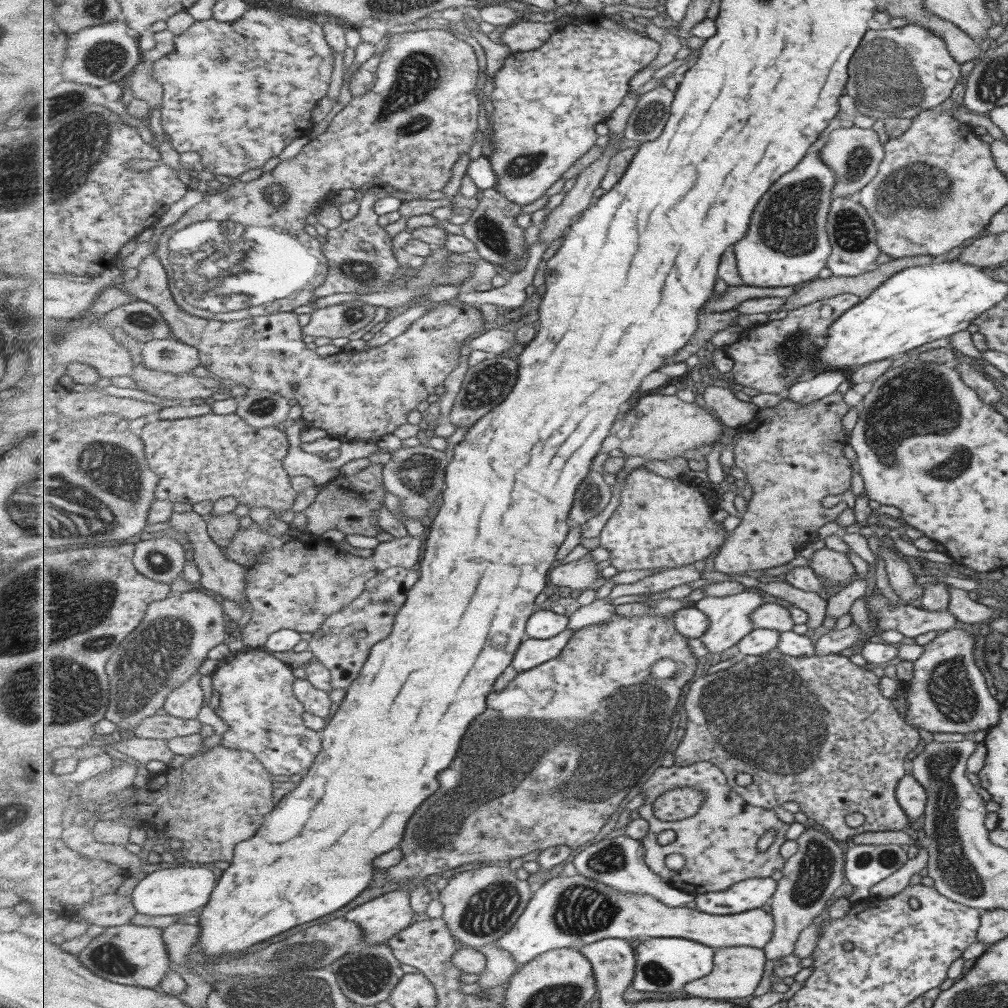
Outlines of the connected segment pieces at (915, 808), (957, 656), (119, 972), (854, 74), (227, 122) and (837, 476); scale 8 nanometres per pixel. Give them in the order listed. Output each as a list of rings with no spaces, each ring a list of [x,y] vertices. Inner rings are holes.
[[[911,774],[904,775],[895,790],[895,797],[904,812],[914,821],[925,813],[927,792]]]
[[[959,625],[956,629],[937,634],[934,640],[925,646],[924,653],[913,662],[914,677],[906,683],[906,702],[908,702],[906,723],[931,733],[956,734],[968,734],[978,730],[988,731],[999,723],[1001,704],[990,694],[984,675],[974,662],[974,644],[980,636],[979,629]]]
[[[125,924],[108,927],[80,955],[81,961],[100,976],[120,984],[159,989],[174,960],[165,939],[165,928]]]
[[[905,25],[879,30],[868,29],[866,44],[858,48],[858,56],[854,56],[854,64],[850,64],[851,88],[848,94],[854,98],[860,115],[885,122],[889,118],[915,112],[916,109],[924,111],[940,106],[951,96],[960,78],[960,70],[961,65],[949,53],[945,40],[930,29],[922,28],[922,25]]]
[[[254,8],[236,22],[220,22],[218,19],[198,21],[190,30],[174,38],[175,50],[155,62],[154,77],[164,85],[165,100],[163,101],[163,127],[169,134],[172,145],[178,153],[196,152],[202,156],[205,168],[213,173],[224,174],[224,176],[236,177],[264,168],[272,158],[280,157],[292,142],[298,138],[310,137],[313,128],[314,112],[318,108],[318,102],[325,99],[330,92],[330,84],[334,80],[336,70],[336,52],[329,43],[326,34],[326,27],[323,26],[321,18],[314,19],[298,18],[282,14],[278,10],[268,8]]]
[[[836,390],[810,404],[785,398],[778,406],[761,409],[748,431],[739,431],[734,437],[736,465],[747,475],[753,497],[743,523],[715,557],[717,572],[740,575],[798,560],[802,557],[802,542],[808,542],[820,526],[836,520],[846,508],[844,502],[832,508],[822,505],[826,496],[844,494],[852,478],[850,462],[842,452],[848,436],[844,436],[840,420],[850,410],[844,406],[842,395]]]

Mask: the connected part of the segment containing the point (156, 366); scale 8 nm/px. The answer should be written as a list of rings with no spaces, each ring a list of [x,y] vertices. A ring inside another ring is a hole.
[[[180,339],[151,340],[143,343],[144,364],[152,370],[163,370],[184,376],[202,365],[201,352]]]

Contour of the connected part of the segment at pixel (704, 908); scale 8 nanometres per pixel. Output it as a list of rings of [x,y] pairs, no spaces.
[[[776,878],[743,880],[728,890],[709,892],[697,898],[698,910],[710,914],[740,914],[754,908],[769,907],[779,889]]]

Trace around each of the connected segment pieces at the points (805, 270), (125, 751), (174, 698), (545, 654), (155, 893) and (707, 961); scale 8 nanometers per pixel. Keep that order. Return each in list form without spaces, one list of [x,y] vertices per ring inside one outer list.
[[[810,152],[792,172],[784,175],[754,214],[750,236],[734,249],[745,284],[780,288],[796,286],[818,276],[830,256],[830,241],[826,231],[830,212],[830,190],[836,176],[832,168],[822,161],[822,154]]]
[[[139,738],[122,739],[116,743],[119,757],[136,760],[141,764],[147,764],[152,760],[161,760],[168,764],[174,760],[176,754],[170,750],[168,740],[158,738]]]
[[[202,675],[190,676],[181,687],[175,688],[167,701],[166,713],[194,720],[200,716],[200,710],[206,705],[206,694],[202,688]]]
[[[567,630],[560,636],[548,640],[526,640],[518,649],[513,667],[523,673],[558,658],[576,633],[574,630]]]
[[[204,867],[155,868],[139,882],[132,894],[133,901],[139,912],[148,916],[186,915],[192,910],[204,908],[211,901],[218,883],[218,876]]]
[[[687,938],[645,939],[637,946],[636,951],[637,975],[633,982],[634,988],[660,994],[682,992],[690,982],[712,974],[717,954],[715,947]]]

